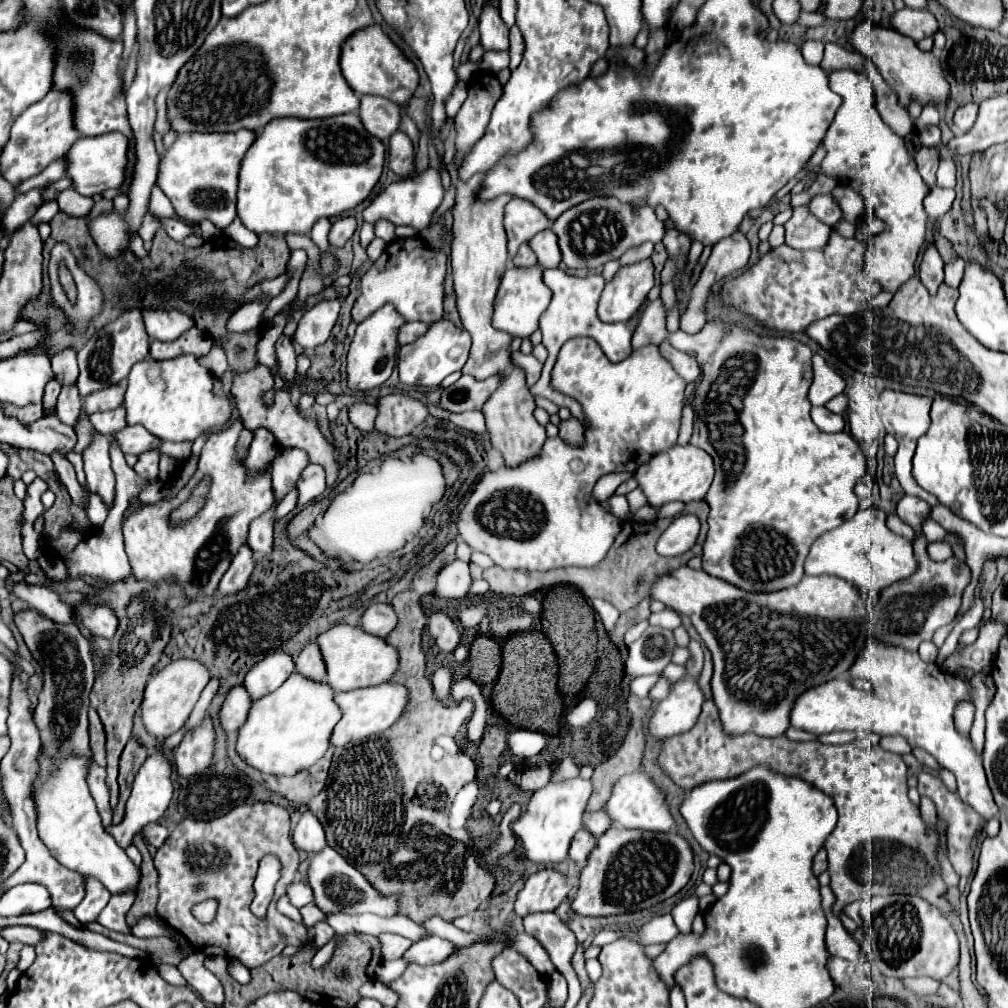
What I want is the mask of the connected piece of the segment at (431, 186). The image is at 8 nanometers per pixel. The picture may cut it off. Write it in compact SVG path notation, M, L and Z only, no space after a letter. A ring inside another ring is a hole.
M428 166L416 178L392 182L386 190L382 190L378 194L378 198L374 198L370 202L370 206L364 210L364 220L374 224L378 218L388 218L396 226L404 224L404 226L412 226L414 230L422 232L430 224L436 208L442 204L442 198L444 198L444 186L440 182L440 172L434 170L432 166Z

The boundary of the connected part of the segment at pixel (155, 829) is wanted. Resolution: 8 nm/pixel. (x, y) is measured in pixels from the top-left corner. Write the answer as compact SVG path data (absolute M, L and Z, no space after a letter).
M152 822L152 824L148 824L148 826L146 826L144 836L146 836L146 840L148 840L152 846L160 848L160 846L166 842L166 838L170 836L170 832L168 832L168 828L166 828L166 826Z

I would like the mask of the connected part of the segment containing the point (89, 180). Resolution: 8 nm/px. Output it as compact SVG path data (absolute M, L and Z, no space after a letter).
M102 134L102 136L80 136L76 144L66 152L64 162L66 162L66 176L70 176L72 186L78 194L82 196L94 196L102 194L108 188L120 188L124 182L124 166L126 166L126 136L122 134Z

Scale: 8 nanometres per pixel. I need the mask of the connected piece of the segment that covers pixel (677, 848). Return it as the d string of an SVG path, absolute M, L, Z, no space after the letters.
M608 828L580 872L580 886L570 908L580 916L616 916L652 908L686 886L694 870L688 842L676 832L644 832Z

